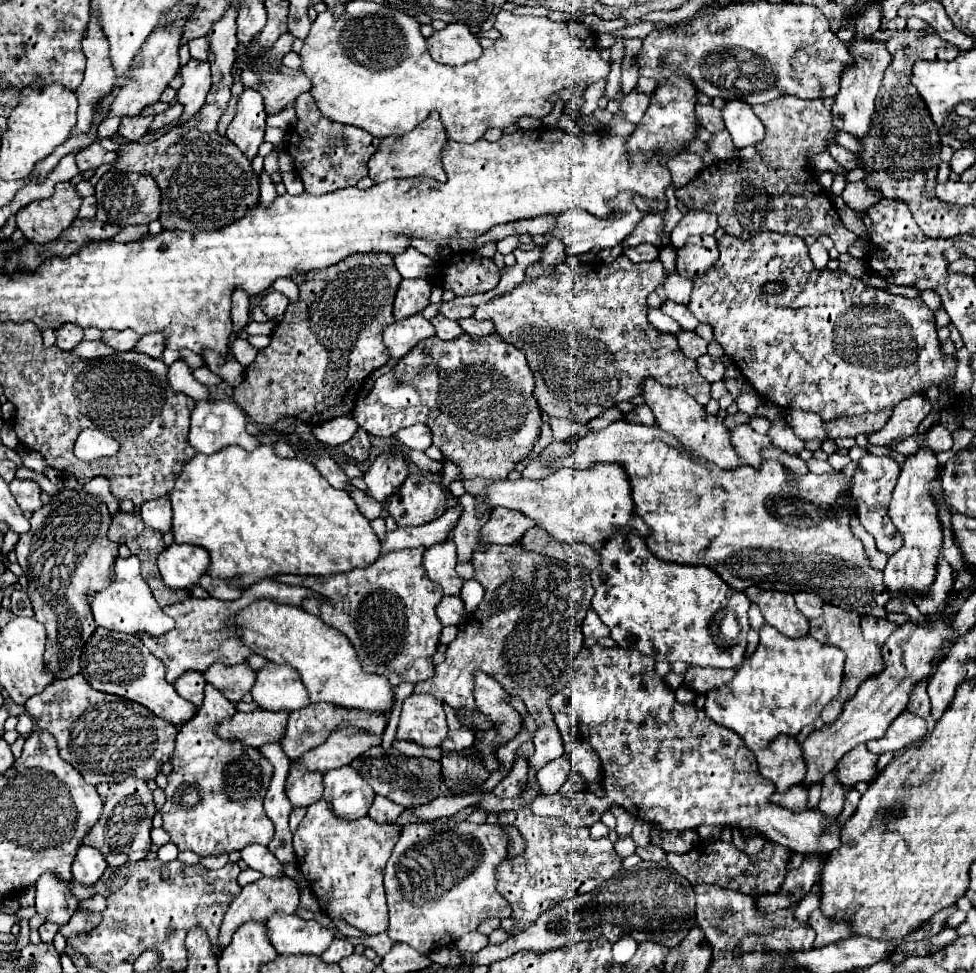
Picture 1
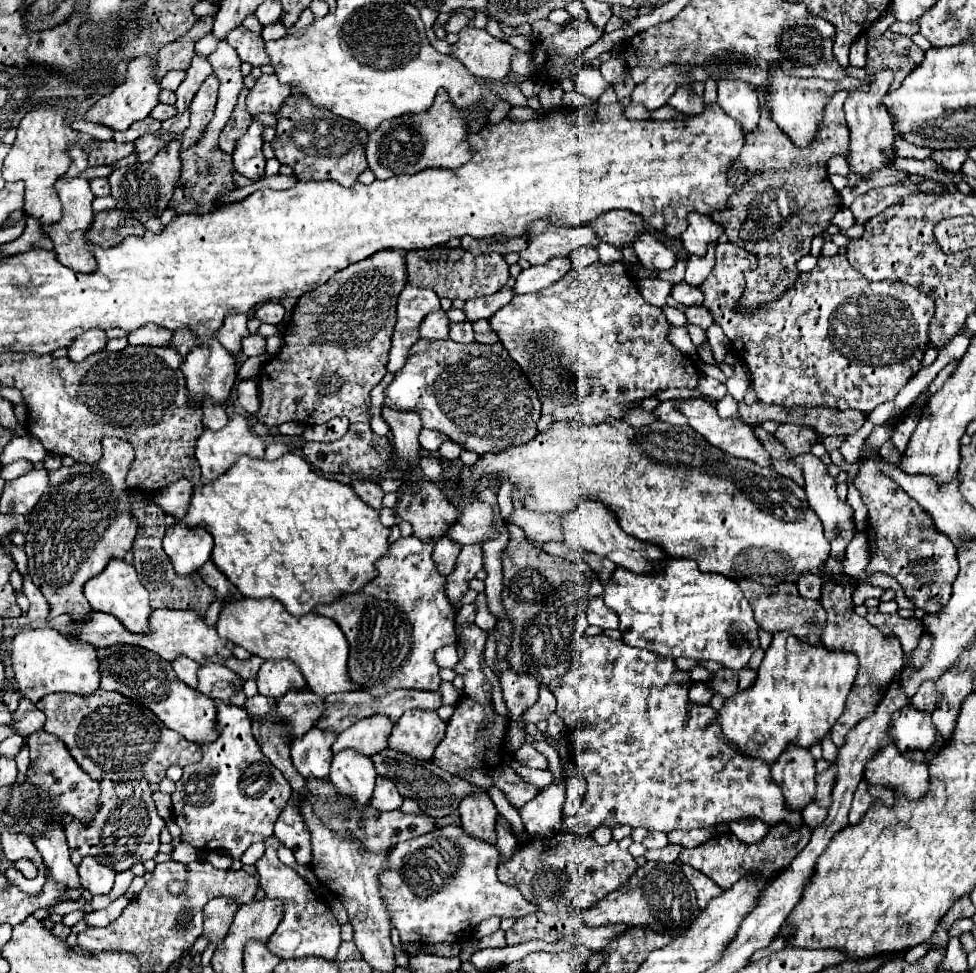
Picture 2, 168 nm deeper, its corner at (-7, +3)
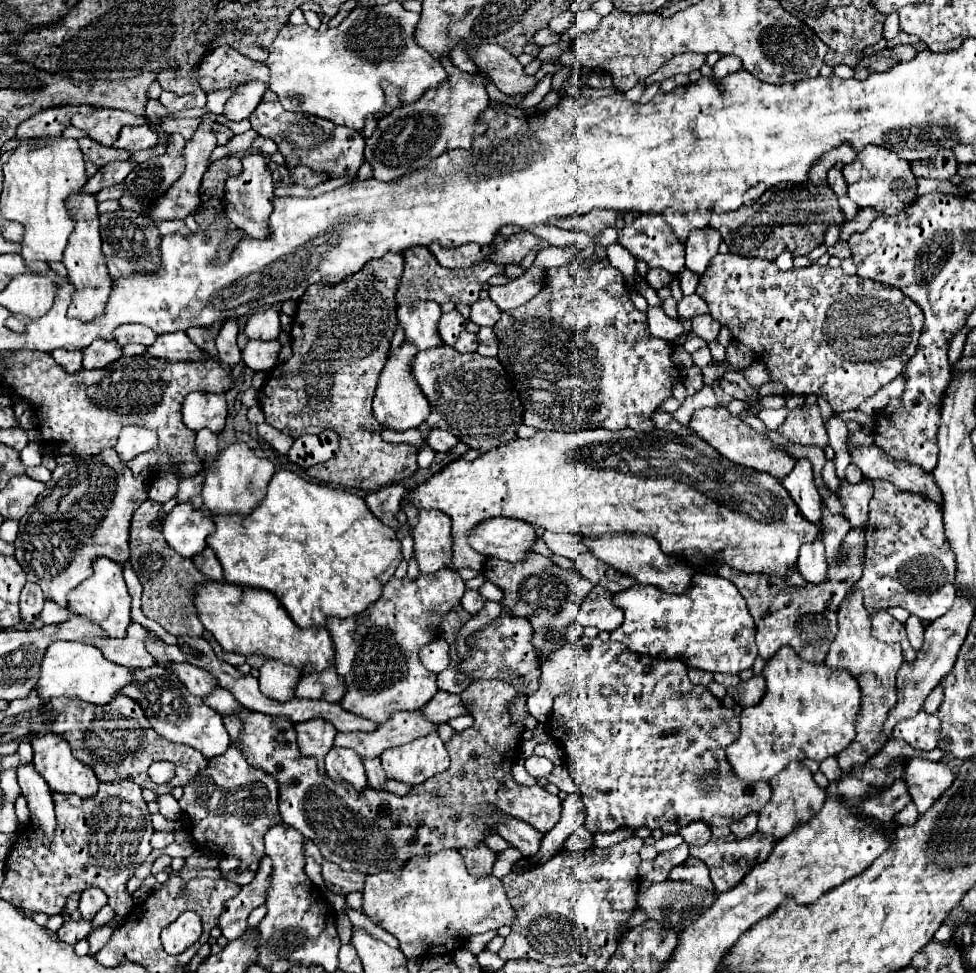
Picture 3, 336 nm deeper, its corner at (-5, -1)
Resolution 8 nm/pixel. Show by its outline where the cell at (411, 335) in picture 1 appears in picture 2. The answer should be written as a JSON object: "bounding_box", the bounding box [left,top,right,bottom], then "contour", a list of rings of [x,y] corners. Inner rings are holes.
{"bounding_box":[420,311,450,339],"contour":[[[444,311],[430,313],[420,325],[420,335],[424,339],[448,339],[448,331],[450,331],[450,319]]]}

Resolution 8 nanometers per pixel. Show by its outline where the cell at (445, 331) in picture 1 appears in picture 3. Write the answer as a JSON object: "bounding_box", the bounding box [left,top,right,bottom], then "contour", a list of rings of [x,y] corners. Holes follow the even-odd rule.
{"bounding_box":[454,331,478,353],"contour":[[[462,331],[458,341],[454,343],[454,349],[460,353],[472,353],[472,351],[476,351],[476,347],[478,347],[478,339],[476,339],[476,335],[472,335],[468,331]]]}

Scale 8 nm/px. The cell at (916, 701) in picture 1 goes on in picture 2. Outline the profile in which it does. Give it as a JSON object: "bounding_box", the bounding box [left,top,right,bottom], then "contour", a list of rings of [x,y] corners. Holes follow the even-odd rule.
{"bounding_box":[912,681,936,713],"contour":[[[932,681],[922,683],[918,693],[912,697],[912,705],[924,713],[932,713],[936,707],[936,685]]]}

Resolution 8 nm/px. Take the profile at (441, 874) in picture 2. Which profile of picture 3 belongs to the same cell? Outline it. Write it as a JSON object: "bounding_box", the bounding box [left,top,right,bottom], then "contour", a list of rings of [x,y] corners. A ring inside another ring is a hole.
{"bounding_box":[364,849,516,957],"contour":[[[454,849],[438,851],[434,855],[416,855],[398,871],[384,871],[366,877],[364,885],[364,913],[382,929],[392,933],[400,941],[400,949],[406,957],[420,957],[422,953],[430,955],[448,955],[458,949],[458,941],[466,941],[466,937],[484,933],[490,929],[500,929],[502,925],[512,925],[516,919],[516,911],[506,899],[506,889],[502,881],[494,875],[476,877],[466,871],[466,863],[462,855]]]}

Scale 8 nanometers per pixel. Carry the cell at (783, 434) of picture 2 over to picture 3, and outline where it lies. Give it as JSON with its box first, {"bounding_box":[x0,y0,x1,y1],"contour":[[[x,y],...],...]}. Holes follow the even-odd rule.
{"bounding_box":[778,407,828,447],"contour":[[[818,407],[792,409],[784,425],[778,427],[778,433],[784,435],[788,441],[800,443],[800,445],[816,445],[816,447],[828,445],[826,427],[822,423]]]}

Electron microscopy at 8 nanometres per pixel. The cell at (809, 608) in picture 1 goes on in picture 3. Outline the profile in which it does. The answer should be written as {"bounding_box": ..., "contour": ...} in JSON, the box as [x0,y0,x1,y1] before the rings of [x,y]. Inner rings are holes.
{"bounding_box":[798,539,828,583],"contour":[[[816,539],[814,543],[802,545],[800,557],[798,557],[798,573],[808,583],[824,583],[826,581],[826,571],[828,571],[828,565],[826,565],[822,541]]]}

